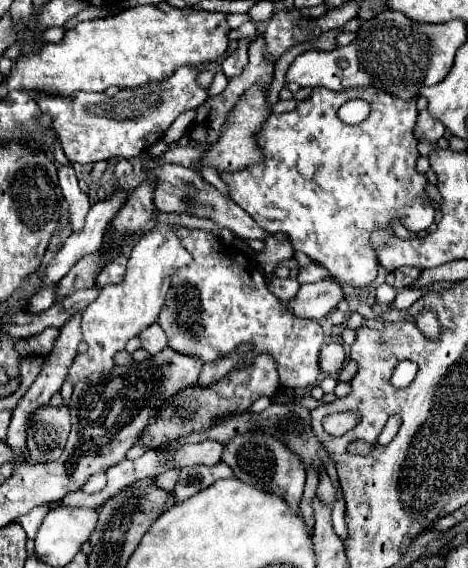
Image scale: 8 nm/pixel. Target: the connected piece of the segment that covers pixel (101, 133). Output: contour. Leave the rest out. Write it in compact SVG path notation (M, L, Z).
M177 69L167 81L155 81L155 85L141 85L139 89L123 89L113 97L105 93L85 93L79 91L71 97L55 97L55 95L33 95L39 107L53 117L53 129L59 133L63 151L71 163L95 163L101 159L133 159L139 153L147 151L153 143L157 143L171 123L185 111L199 107L207 99L207 89L197 83L199 69Z

